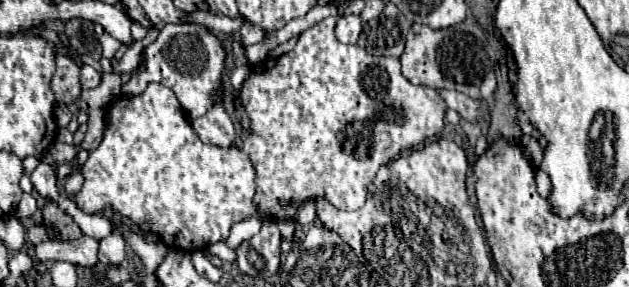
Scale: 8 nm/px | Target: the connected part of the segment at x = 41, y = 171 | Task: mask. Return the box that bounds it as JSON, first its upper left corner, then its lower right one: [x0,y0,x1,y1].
[30,163,58,201]

